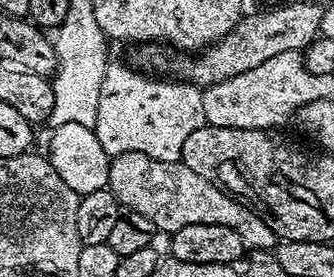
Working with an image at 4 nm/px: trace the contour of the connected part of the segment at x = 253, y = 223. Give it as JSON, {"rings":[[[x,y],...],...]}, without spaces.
{"rings":[[[122,152],[111,159],[110,189],[124,210],[133,210],[138,212],[138,216],[146,216],[146,220],[150,220],[150,224],[154,224],[160,232],[186,228],[186,224],[222,224],[222,228],[234,228],[234,232],[242,236],[249,251],[272,250],[278,241],[267,220],[257,214],[251,206],[210,180],[202,180],[202,176],[198,176],[198,172],[190,172],[190,168],[186,168],[183,161],[163,162],[154,160],[142,152]]]}

